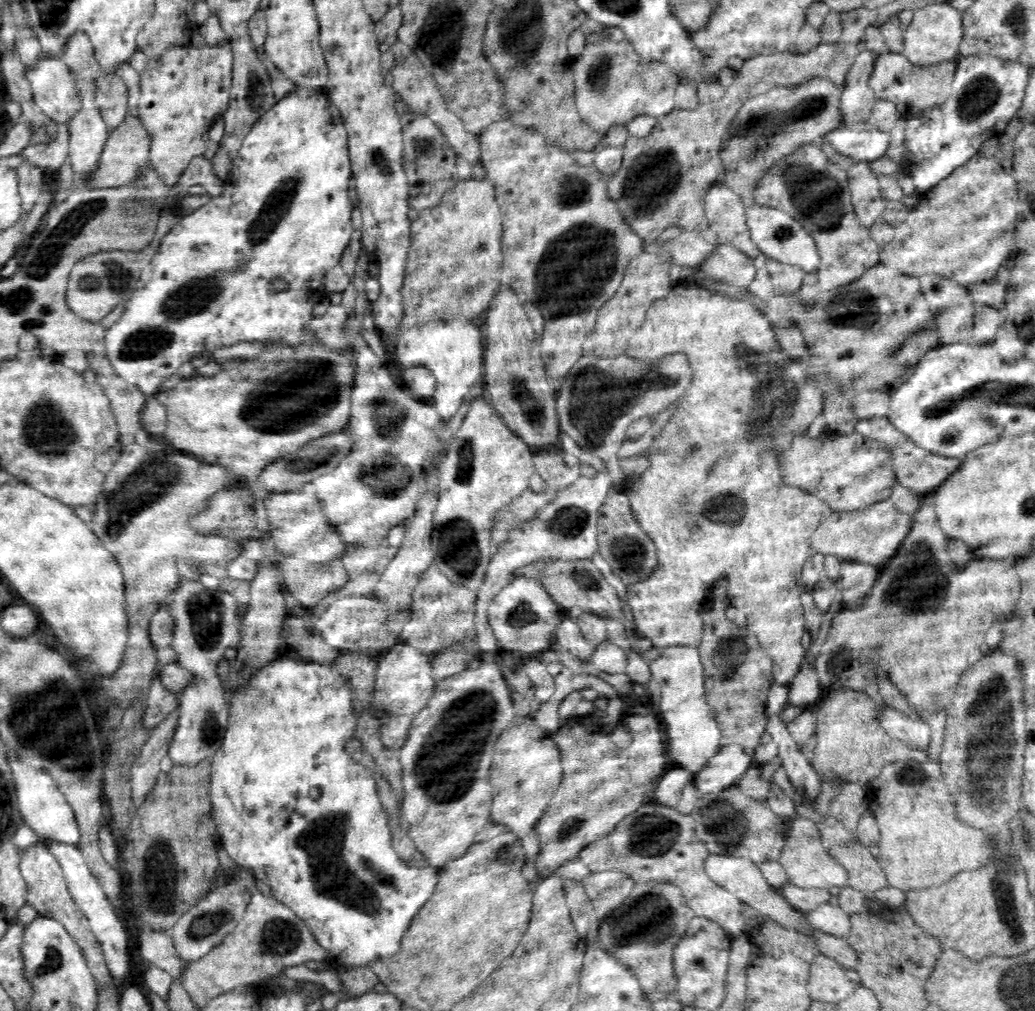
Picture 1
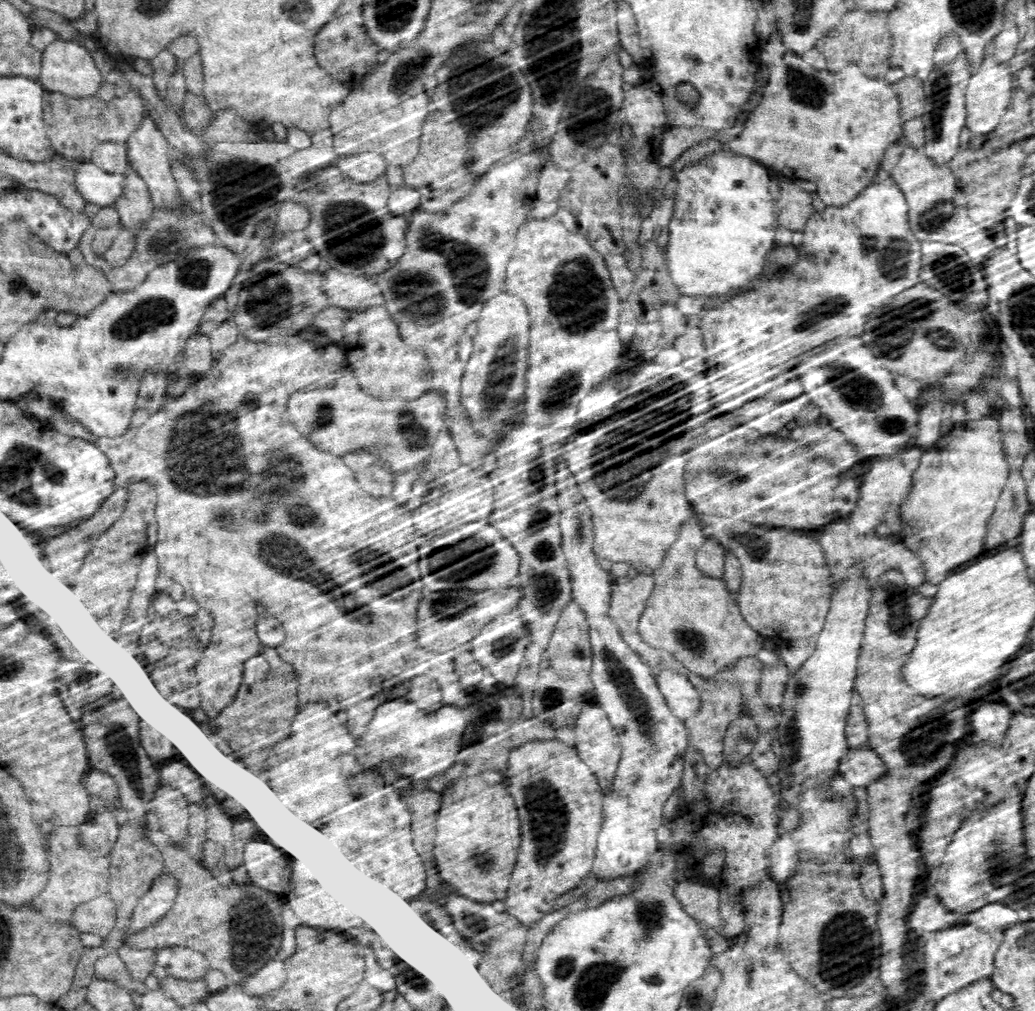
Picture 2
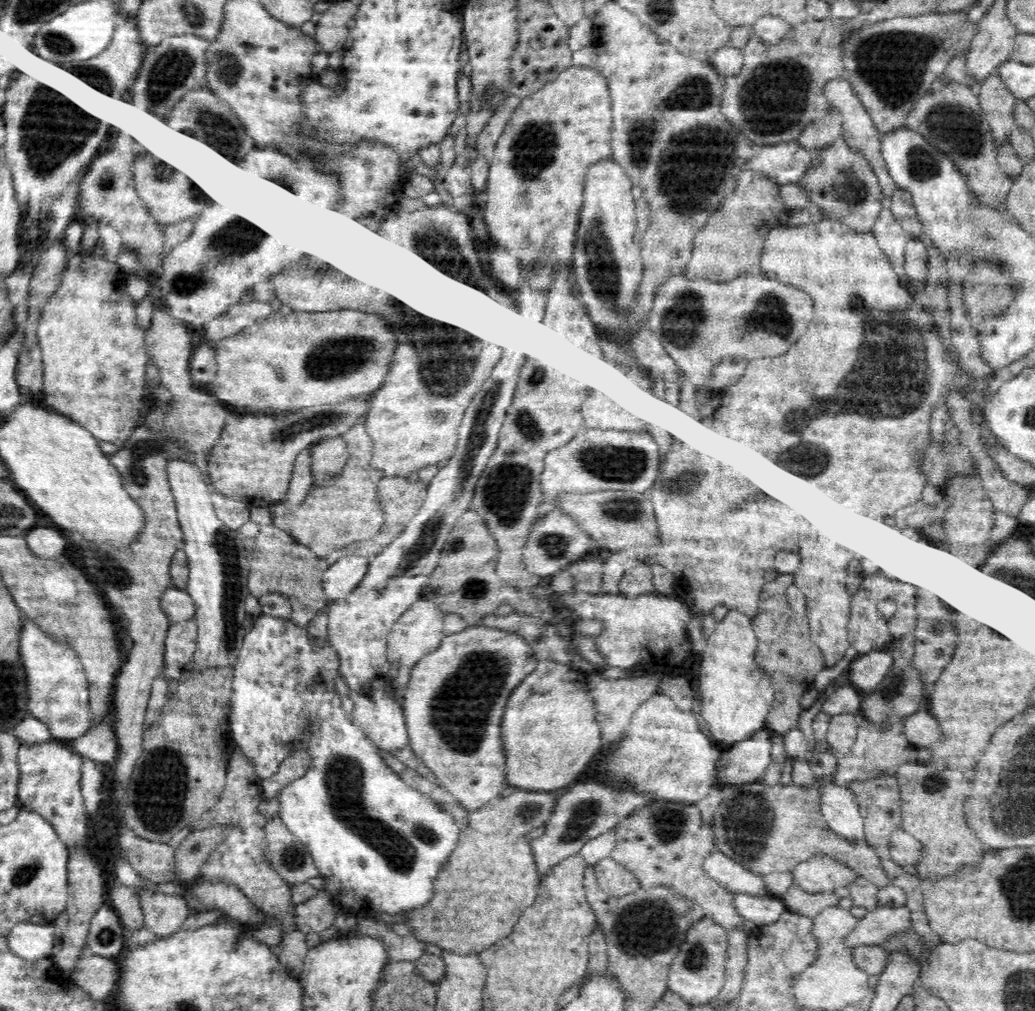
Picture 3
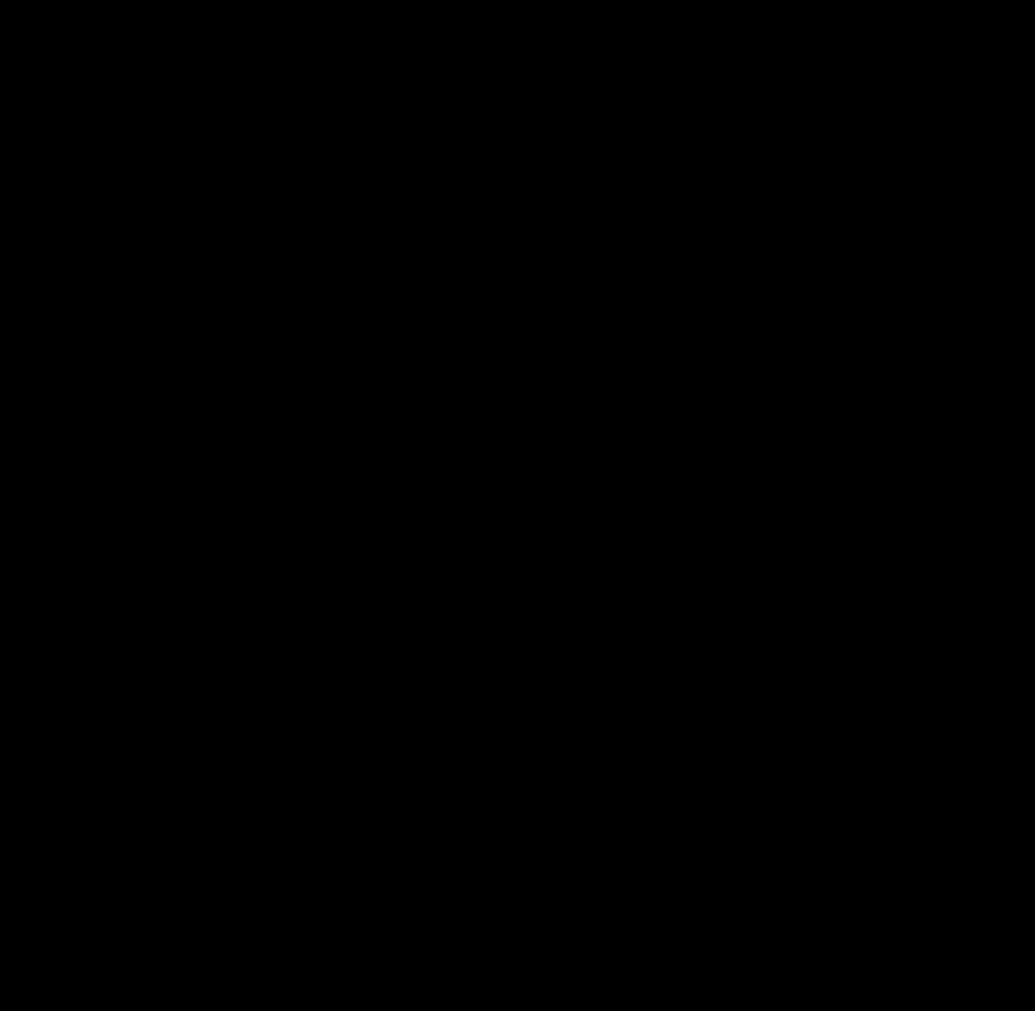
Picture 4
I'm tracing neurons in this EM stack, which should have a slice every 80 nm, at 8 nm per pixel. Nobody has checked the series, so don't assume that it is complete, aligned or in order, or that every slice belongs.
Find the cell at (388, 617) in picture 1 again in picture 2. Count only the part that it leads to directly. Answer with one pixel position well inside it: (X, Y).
(682, 694)

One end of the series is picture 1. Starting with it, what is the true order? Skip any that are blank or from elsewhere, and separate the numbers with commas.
1, 3, 2

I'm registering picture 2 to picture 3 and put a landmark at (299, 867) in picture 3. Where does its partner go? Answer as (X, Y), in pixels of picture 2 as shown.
(689, 1009)

